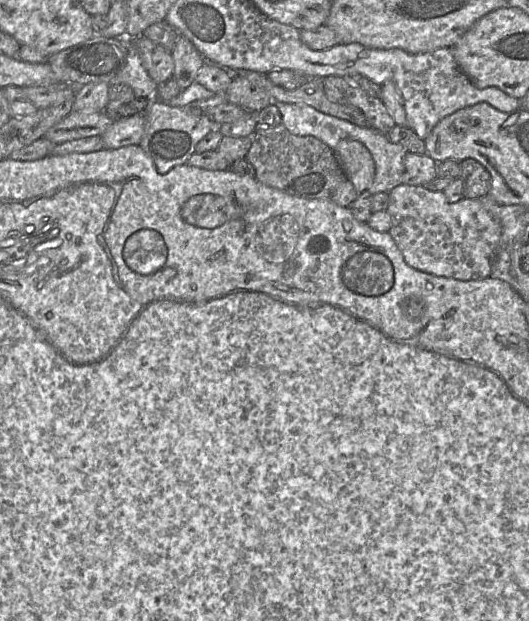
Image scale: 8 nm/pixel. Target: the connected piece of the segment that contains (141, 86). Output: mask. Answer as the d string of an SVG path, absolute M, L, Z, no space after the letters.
M128 44L128 53L125 65L117 73L116 77L110 80L110 86L117 84L128 85L134 93L135 98L156 97L158 84L149 76L142 65L140 56L130 44Z

